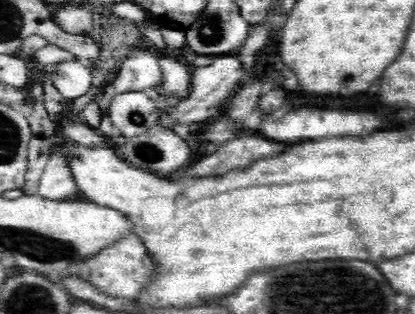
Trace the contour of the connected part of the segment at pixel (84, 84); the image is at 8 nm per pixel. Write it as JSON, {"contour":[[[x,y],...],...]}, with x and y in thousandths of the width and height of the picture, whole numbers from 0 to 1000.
{"contour":[[[178,188],[118,220],[120,264],[169,322],[200,306],[222,277],[217,210]]]}

